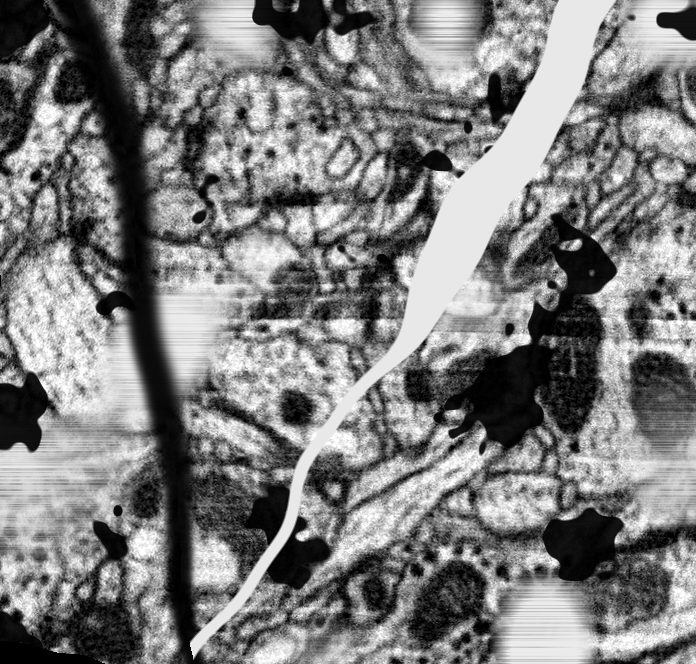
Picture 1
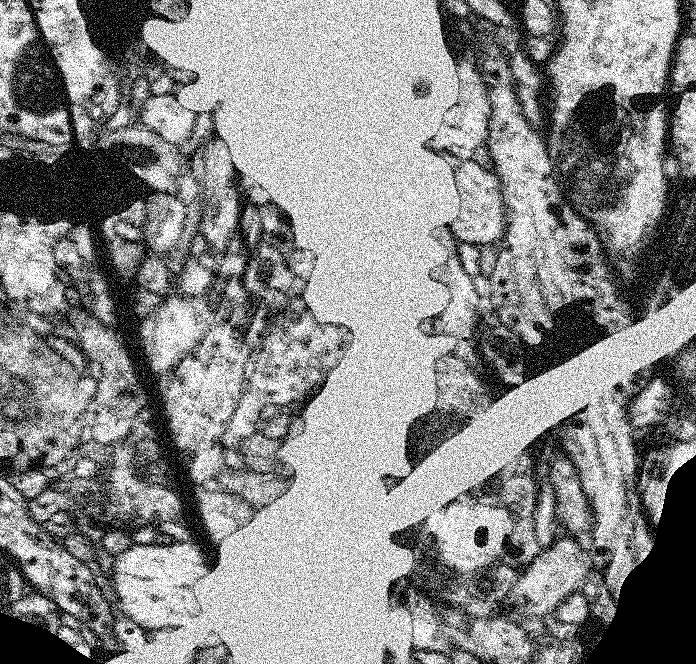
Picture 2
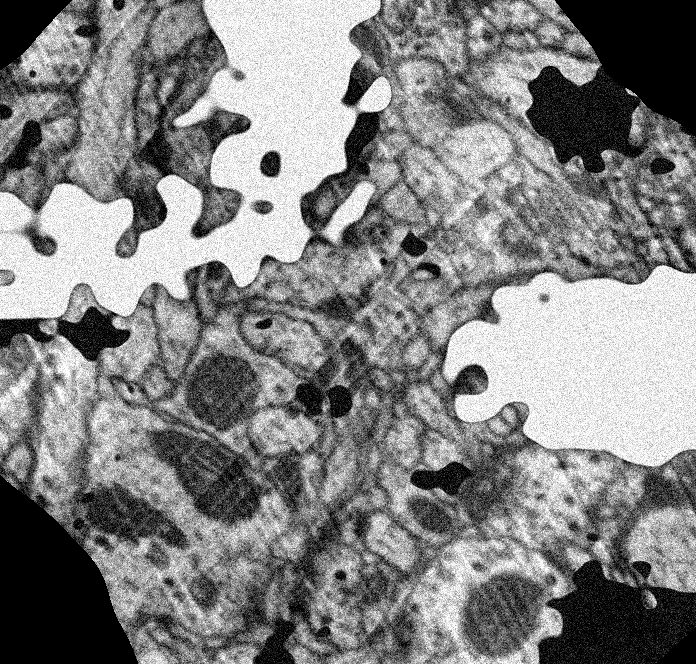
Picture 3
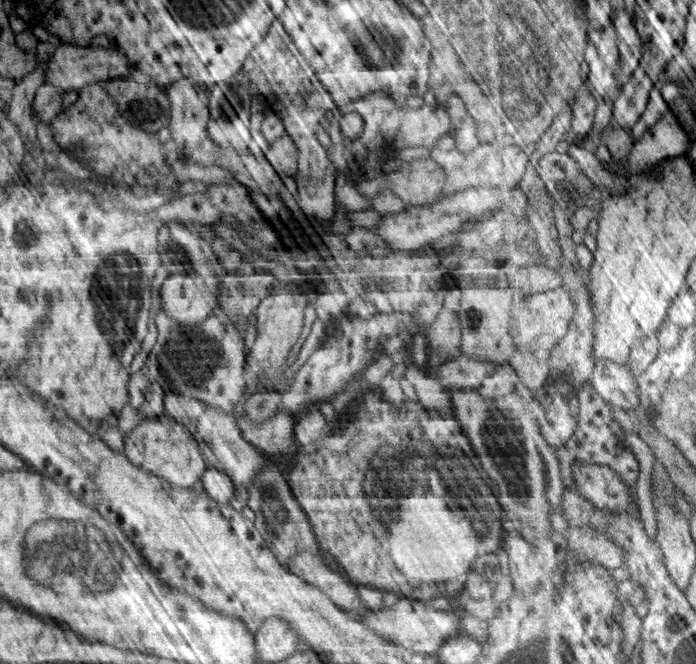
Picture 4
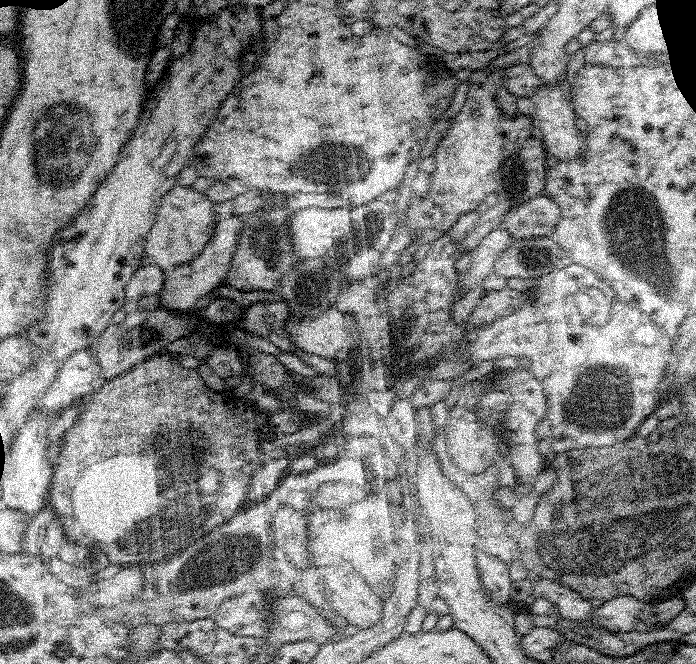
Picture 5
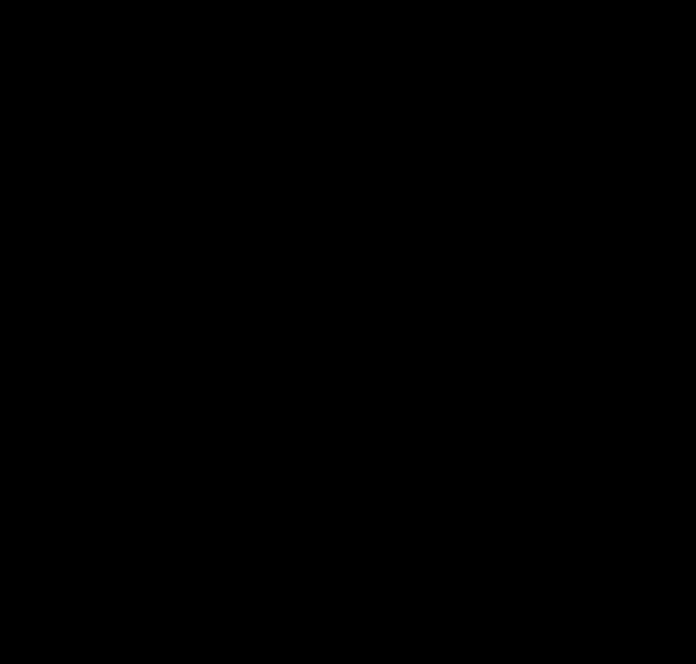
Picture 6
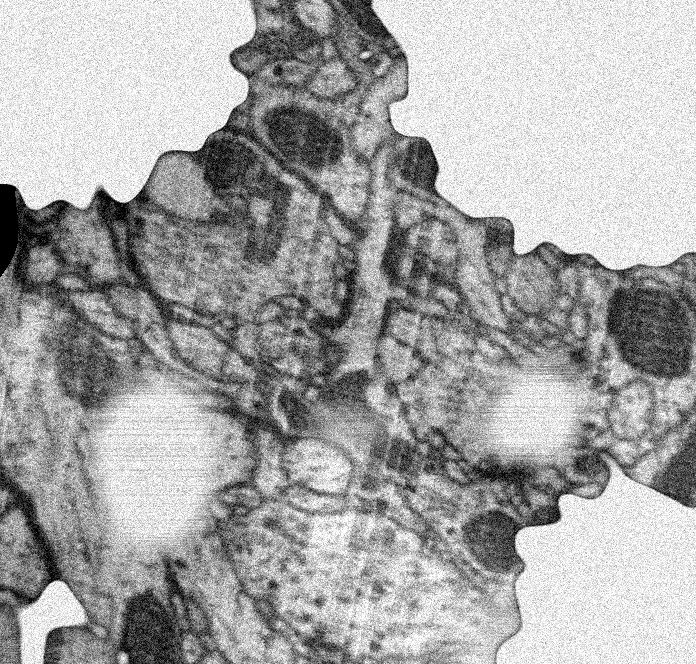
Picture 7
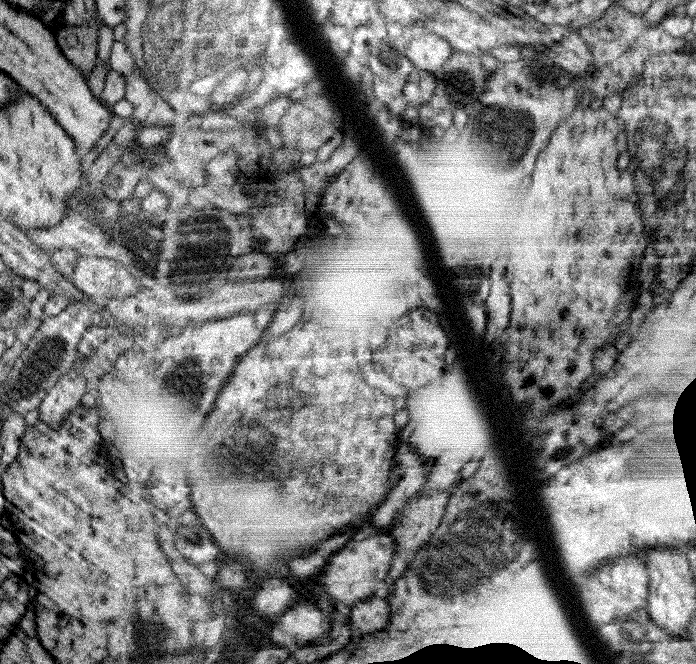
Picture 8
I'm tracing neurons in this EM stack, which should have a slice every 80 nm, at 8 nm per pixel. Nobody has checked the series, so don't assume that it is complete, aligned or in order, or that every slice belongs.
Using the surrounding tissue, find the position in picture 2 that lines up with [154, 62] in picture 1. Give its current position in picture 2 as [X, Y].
[6, 315]

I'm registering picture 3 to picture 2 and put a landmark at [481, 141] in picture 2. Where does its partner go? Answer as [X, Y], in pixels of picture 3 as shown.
[96, 397]

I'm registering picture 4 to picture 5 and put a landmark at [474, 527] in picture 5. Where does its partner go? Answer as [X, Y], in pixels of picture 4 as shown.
[491, 183]

